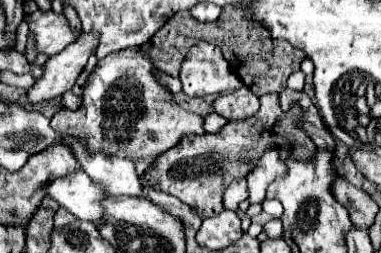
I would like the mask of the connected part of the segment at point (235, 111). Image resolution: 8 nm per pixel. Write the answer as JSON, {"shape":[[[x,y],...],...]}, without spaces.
{"shape":[[[241,87],[239,91],[221,95],[215,101],[217,113],[229,121],[245,119],[245,117],[253,115],[257,111],[257,107],[259,107],[259,99],[249,91],[249,87]]]}

